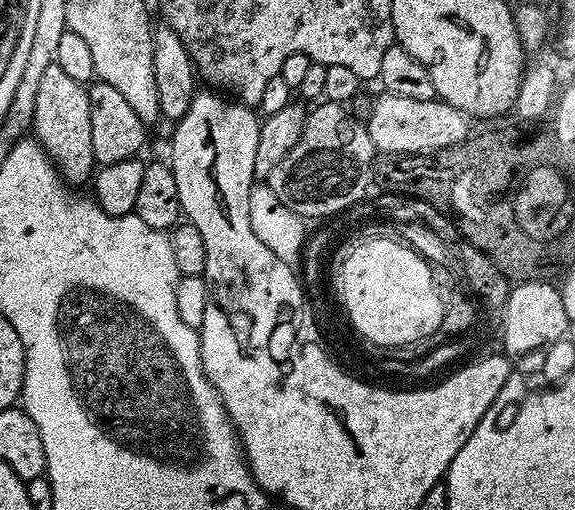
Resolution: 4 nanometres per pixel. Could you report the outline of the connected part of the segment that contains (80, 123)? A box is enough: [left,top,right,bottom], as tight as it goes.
[31,65,97,187]

